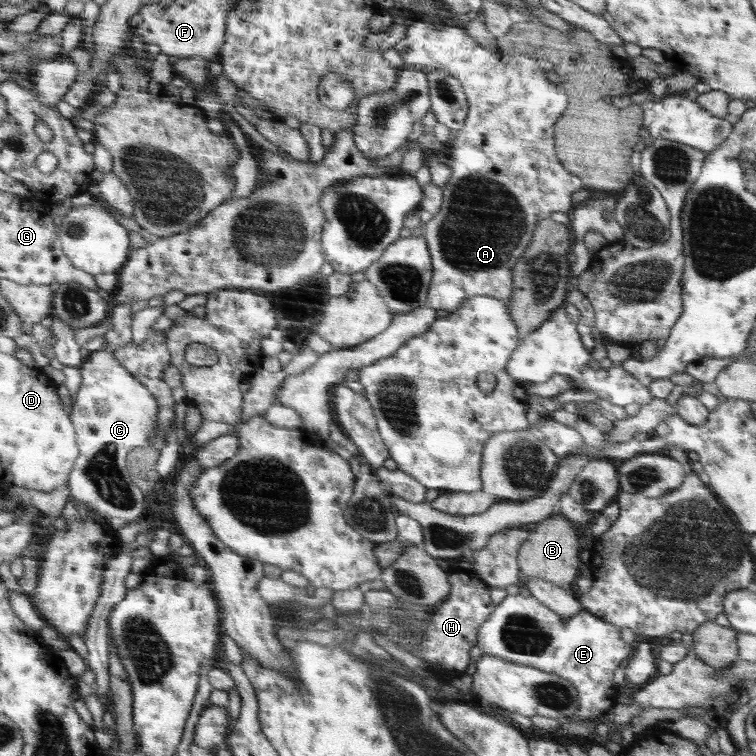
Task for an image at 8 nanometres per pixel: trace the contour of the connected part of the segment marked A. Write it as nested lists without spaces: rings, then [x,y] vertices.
[[[410,22],[406,35],[393,48],[400,54],[405,68],[434,68],[456,77],[470,104],[470,114],[462,130],[449,143],[451,175],[443,188],[440,211],[426,223],[423,238],[435,265],[428,306],[433,309],[458,310],[467,299],[489,296],[506,301],[512,296],[512,268],[532,241],[536,224],[548,219],[552,212],[571,212],[575,206],[572,194],[582,187],[580,177],[568,172],[558,158],[555,146],[555,127],[568,105],[568,96],[546,78],[530,54],[508,55],[484,47],[468,35],[463,27],[430,25]]]

